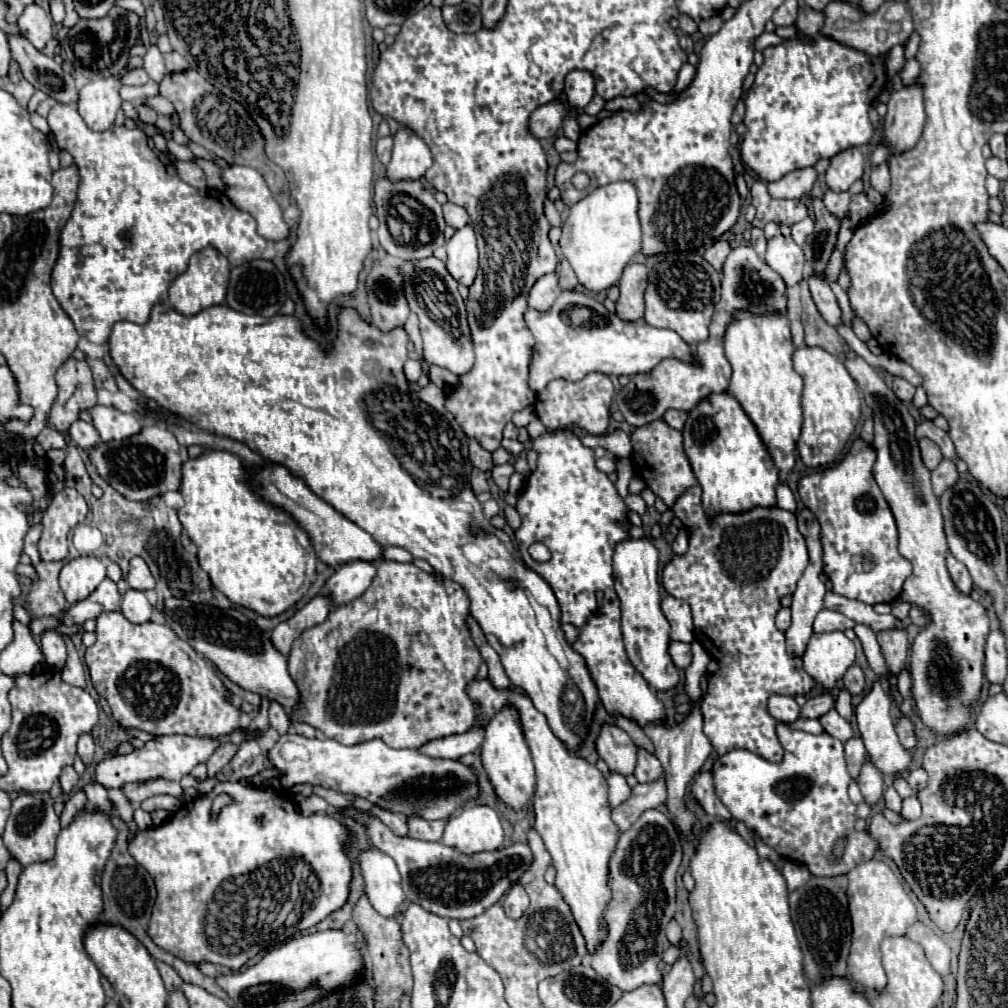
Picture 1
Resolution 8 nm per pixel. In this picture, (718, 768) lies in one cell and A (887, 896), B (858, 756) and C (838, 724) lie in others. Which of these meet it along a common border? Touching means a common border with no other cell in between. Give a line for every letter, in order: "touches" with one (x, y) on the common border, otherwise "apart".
A: touches (861, 863)
B: touches (846, 762)
C: touches (834, 737)

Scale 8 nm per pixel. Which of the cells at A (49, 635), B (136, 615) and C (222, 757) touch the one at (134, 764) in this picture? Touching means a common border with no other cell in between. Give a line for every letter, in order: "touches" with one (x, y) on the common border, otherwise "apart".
A: apart
B: apart
C: touches (213, 753)

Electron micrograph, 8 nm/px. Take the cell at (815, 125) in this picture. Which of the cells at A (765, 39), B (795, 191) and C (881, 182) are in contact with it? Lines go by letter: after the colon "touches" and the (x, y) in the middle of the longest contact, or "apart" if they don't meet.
A: touches (772, 45)
B: touches (790, 172)
C: apart

